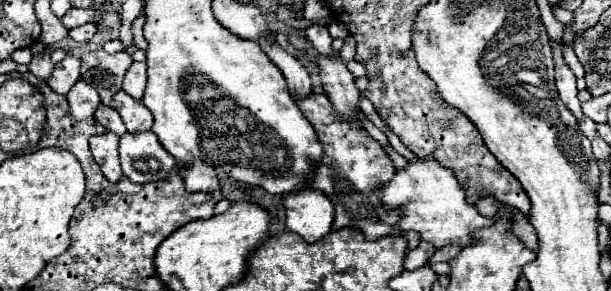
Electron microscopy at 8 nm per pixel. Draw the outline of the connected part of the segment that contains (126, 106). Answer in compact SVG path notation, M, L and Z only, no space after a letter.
M117 91L117 95L111 101L111 107L115 111L119 111L119 115L121 115L129 133L149 131L151 125L153 125L151 111L141 101L135 101L131 95L127 95L123 91Z

